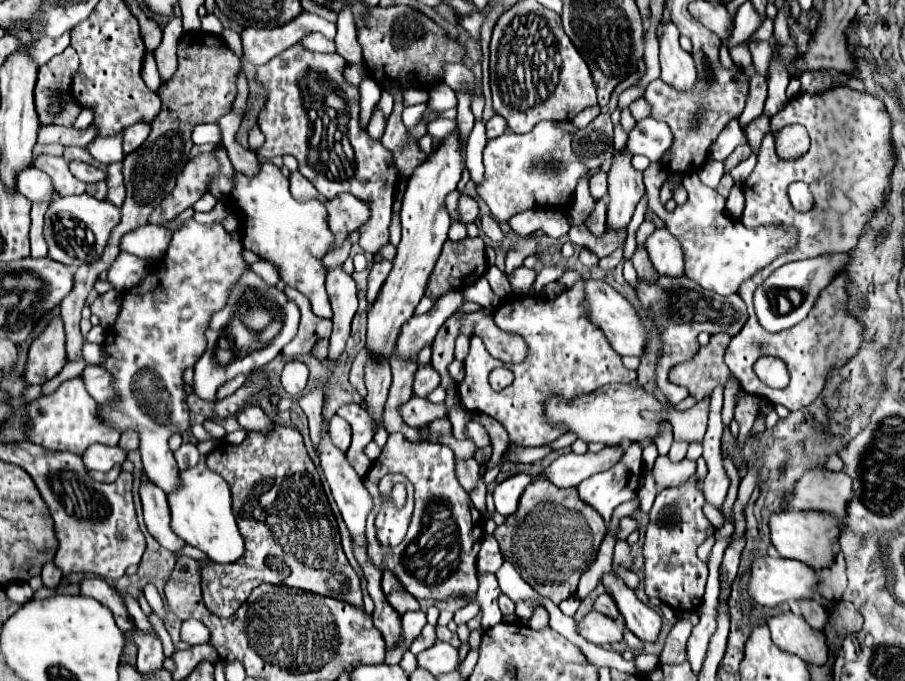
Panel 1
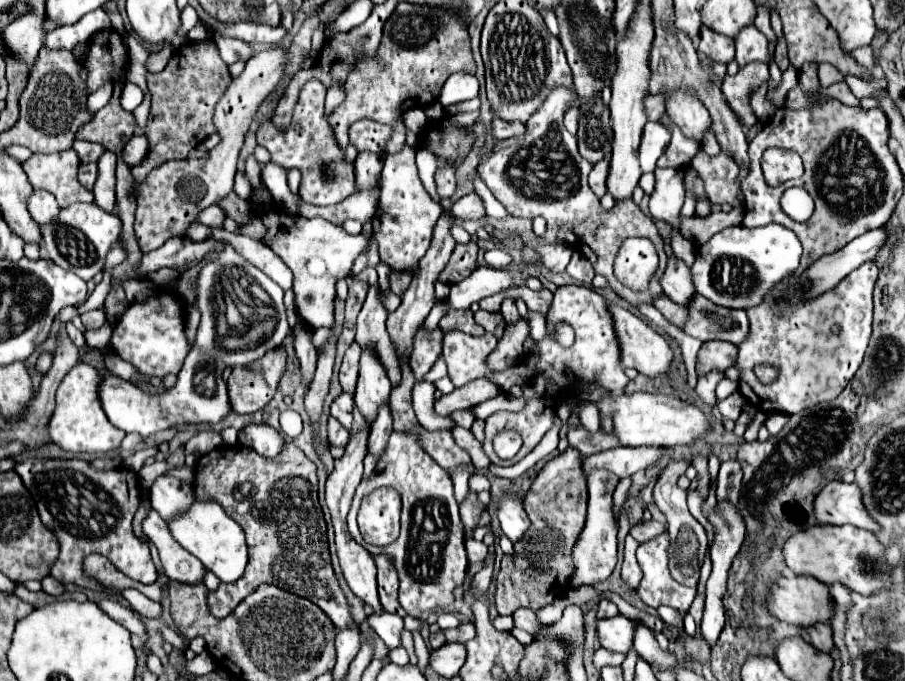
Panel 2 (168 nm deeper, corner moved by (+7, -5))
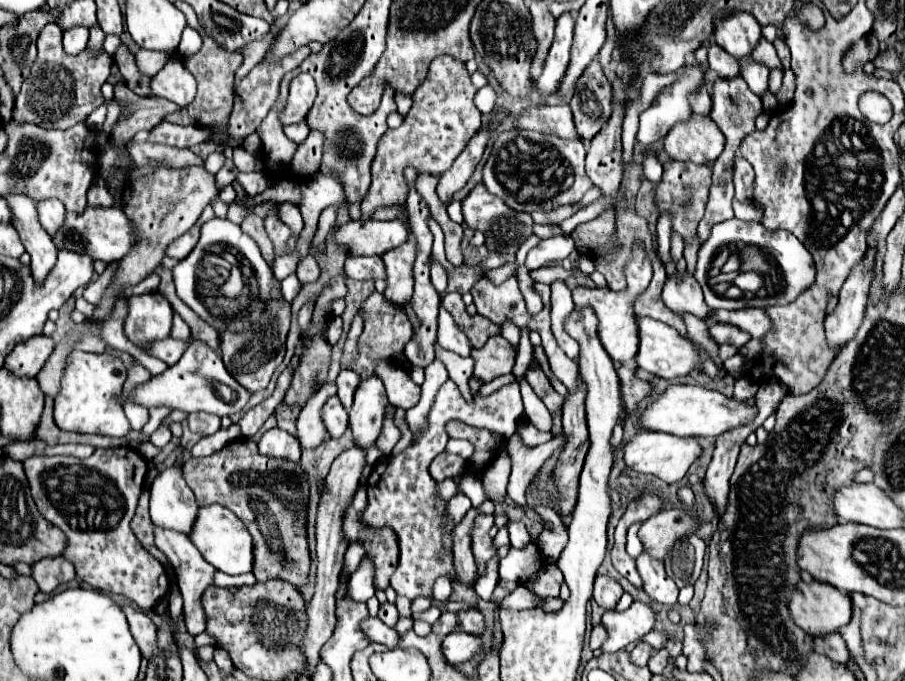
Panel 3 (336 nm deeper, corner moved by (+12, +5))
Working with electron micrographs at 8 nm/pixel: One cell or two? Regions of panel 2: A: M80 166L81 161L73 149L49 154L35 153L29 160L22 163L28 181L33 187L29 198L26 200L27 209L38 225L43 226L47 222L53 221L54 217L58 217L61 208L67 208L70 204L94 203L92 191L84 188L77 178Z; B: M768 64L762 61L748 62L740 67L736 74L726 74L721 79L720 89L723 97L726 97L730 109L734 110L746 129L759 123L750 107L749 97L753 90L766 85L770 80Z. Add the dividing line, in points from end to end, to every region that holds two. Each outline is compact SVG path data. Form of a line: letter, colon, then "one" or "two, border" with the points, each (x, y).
A: two, border (33, 189), (47, 189), (55, 198), (60, 209)
B: one

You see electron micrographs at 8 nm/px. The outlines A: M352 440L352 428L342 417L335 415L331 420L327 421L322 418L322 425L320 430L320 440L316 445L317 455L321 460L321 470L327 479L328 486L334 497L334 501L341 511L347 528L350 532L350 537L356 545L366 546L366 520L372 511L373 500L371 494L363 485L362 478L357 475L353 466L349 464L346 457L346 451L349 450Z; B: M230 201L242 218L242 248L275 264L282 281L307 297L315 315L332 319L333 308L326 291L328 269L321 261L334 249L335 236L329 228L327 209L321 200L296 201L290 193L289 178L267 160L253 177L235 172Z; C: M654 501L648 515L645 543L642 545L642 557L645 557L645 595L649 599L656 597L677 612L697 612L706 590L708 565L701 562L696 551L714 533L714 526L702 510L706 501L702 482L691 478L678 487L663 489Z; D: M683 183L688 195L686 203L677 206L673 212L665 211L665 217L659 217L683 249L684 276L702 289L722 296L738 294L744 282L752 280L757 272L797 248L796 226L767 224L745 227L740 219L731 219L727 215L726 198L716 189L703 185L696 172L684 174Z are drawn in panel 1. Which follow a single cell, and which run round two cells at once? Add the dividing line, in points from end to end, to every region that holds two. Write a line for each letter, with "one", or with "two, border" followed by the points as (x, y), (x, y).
A: two, border (328, 421), (327, 431), (330, 440), (345, 453)
B: one
C: one
D: one

